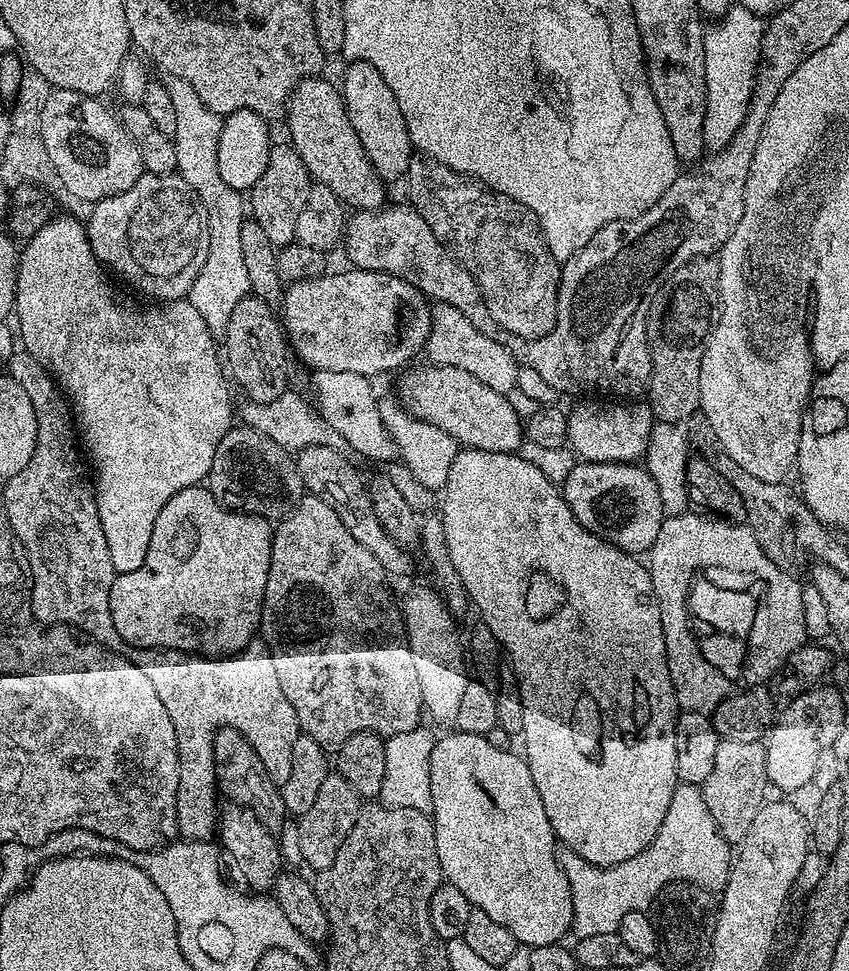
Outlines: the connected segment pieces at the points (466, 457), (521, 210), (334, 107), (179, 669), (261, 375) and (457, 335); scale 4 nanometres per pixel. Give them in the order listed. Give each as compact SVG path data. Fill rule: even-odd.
M461 447L457 451L456 456L452 459L450 466L450 474L448 482L442 489L444 496L444 510L442 517L446 532L446 542L449 543L450 555L453 559L454 566L457 567L458 574L461 575L462 582L468 591L468 599L474 605L474 608L480 611L479 619L486 626L490 626L490 630L498 638L501 649L505 653L512 655L512 664L510 660L511 671L515 673L516 680L520 686L520 694L522 700L522 709L525 710L525 726L522 733L522 741L524 740L523 755L530 766L530 774L534 778L534 786L538 786L538 794L542 798L542 806L546 806L546 818L550 818L550 826L556 832L557 841L563 847L572 848L578 854L582 854L582 858L586 858L586 862L591 864L617 864L618 862L626 862L630 858L634 858L642 850L646 850L646 846L650 846L650 842L658 834L659 826L662 825L663 818L666 817L666 810L670 808L670 802L676 793L678 783L678 750L676 749L676 718L678 715L678 705L676 702L676 688L672 684L672 675L668 669L668 651L666 650L666 638L664 637L664 627L662 626L662 618L660 617L660 602L656 599L656 593L652 591L652 573L647 567L644 568L639 564L637 557L630 552L623 552L621 548L615 544L610 544L603 540L600 536L595 536L590 530L586 530L578 522L578 518L570 510L570 506L564 500L563 491L558 484L552 481L538 468L526 461L520 454L516 452L491 452L490 450L482 450L481 448Z
M413 155L406 173L407 180L407 199L418 210L418 214L426 218L444 247L472 275L474 282L478 282L478 290L498 327L510 330L510 334L521 336L523 340L537 340L550 334L556 325L556 315L559 314L562 303L561 261L552 255L544 241L540 219L520 200L510 198L505 192L495 192L487 184L455 172L433 156Z
M309 78L301 80L292 89L286 101L286 113L288 112L288 136L293 148L298 150L302 162L306 162L308 173L312 175L313 181L320 181L330 186L345 205L361 208L379 208L385 203L384 187L385 181L380 177L368 160L366 150L354 130L354 126L348 117L348 108L344 104L341 89L336 88L328 80L321 78Z
M253 642L241 652L219 658L179 650L148 650L143 655L144 672L154 682L176 727L180 755L180 781L176 795L179 835L185 840L211 841L218 832L218 781L214 754L218 729L242 729L273 777L283 778L290 774L292 744L302 735L298 714L290 698L286 698L282 682L278 682L273 653L263 642Z
M255 294L244 296L230 314L229 324L222 337L222 348L226 353L231 375L234 380L236 375L237 382L250 394L251 401L261 404L283 396L289 387L290 345L282 327L281 317L277 313L275 316L272 312L275 312L273 305L267 304L262 297Z
M449 304L435 305L432 311L432 330L426 345L427 356L435 364L453 365L474 374L484 384L505 394L518 385L518 358L492 336L482 334L460 310Z

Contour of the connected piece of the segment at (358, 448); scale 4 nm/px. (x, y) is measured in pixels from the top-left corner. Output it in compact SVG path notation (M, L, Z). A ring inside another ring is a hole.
M318 370L312 374L312 384L316 392L316 409L318 413L323 416L324 420L332 426L335 432L342 437L347 447L352 451L358 452L360 455L366 458L372 458L374 460L380 460L383 457L388 458L392 452L394 454L394 444L388 440L384 435L384 424L386 428L386 422L382 420L380 414L380 406L378 400L373 393L374 390L371 386L373 384L371 379L367 376L355 374L353 371L332 371L332 370Z

